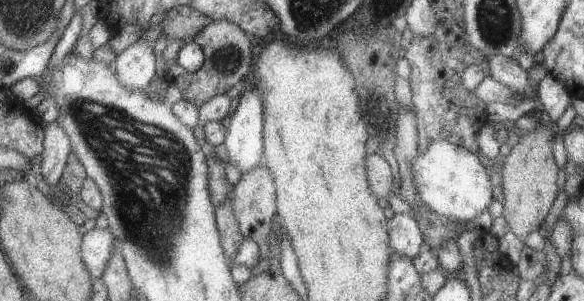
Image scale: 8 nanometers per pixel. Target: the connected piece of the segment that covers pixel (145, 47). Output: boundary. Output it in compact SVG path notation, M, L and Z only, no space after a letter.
M138 41L114 60L114 72L127 89L147 92L151 80L157 77L154 42Z

